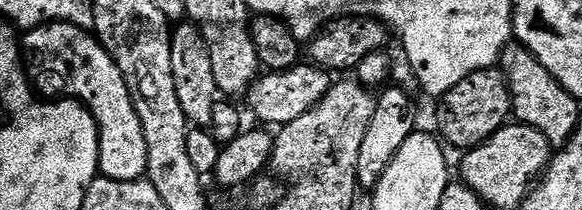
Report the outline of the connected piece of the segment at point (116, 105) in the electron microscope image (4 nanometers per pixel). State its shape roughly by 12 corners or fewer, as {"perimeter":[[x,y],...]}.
{"perimeter":[[49,22],[21,35],[24,73],[98,126],[101,177],[148,160],[124,76],[97,37]]}

